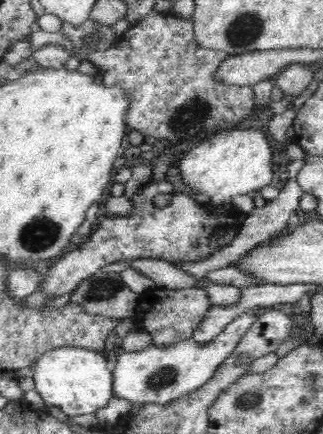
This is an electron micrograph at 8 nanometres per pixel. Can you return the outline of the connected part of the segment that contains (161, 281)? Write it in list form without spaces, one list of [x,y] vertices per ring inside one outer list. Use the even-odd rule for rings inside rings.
[[[140,258],[129,261],[132,264],[131,268],[151,278],[157,286],[162,288],[177,290],[195,287],[199,279],[163,259]]]

